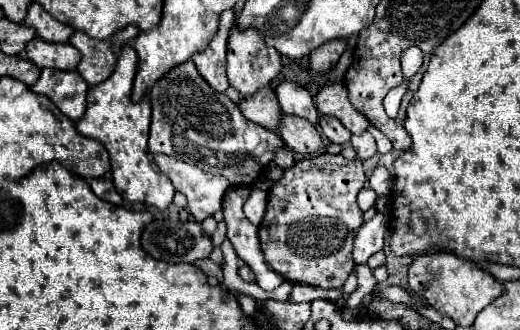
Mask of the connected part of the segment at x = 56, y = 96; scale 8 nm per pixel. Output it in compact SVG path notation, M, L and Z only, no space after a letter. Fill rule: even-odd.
M42 69L42 75L38 83L32 85L32 91L52 99L52 103L56 103L56 107L72 121L80 121L86 113L88 83L84 83L76 71Z

